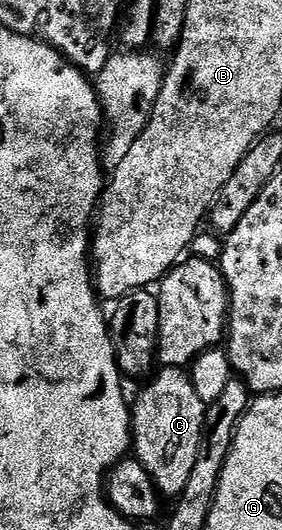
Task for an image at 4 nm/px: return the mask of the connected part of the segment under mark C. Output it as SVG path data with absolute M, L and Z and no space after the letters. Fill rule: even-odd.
M160 367L152 384L131 404L132 447L135 458L148 470L161 496L178 497L194 473L194 461L204 436L206 405L194 389L191 374L178 367Z

